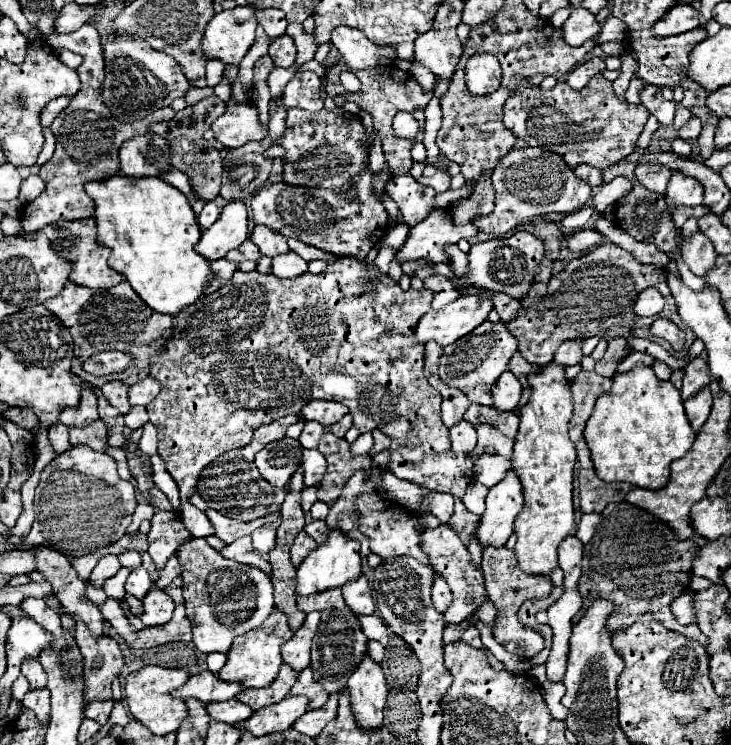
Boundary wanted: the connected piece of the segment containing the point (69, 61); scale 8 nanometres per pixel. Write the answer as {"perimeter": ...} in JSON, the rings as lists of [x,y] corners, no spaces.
{"perimeter":[[[67,49],[58,51],[57,57],[61,59],[67,67],[71,67],[71,69],[77,69],[77,67],[83,63],[83,57],[81,57],[81,55],[77,55],[77,53],[73,53],[73,51]]]}

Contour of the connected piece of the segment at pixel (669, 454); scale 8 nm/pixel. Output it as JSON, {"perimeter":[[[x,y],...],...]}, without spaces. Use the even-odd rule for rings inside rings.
{"perimeter":[[[639,363],[627,373],[617,373],[611,391],[597,399],[585,427],[585,441],[601,479],[663,489],[669,481],[671,461],[683,457],[691,449],[695,431],[689,425],[683,399],[671,381],[657,379],[651,367]]]}

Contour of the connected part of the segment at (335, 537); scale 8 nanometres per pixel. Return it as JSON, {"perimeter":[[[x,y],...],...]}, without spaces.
{"perimeter":[[[335,527],[329,529],[323,543],[317,543],[317,547],[309,553],[309,557],[303,559],[303,563],[297,567],[297,593],[299,595],[311,595],[317,591],[343,587],[347,581],[357,579],[361,575],[361,557],[359,557],[359,541],[351,539],[343,529]]]}

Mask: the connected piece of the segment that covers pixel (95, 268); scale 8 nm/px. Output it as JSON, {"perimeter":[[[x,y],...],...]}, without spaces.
{"perimeter":[[[93,217],[83,219],[83,221],[59,221],[53,225],[47,225],[43,229],[43,233],[49,237],[53,249],[57,249],[57,253],[65,259],[71,259],[73,263],[73,271],[71,271],[71,281],[83,287],[91,287],[91,289],[101,289],[101,287],[111,287],[117,285],[123,277],[113,271],[107,263],[111,251],[109,247],[103,247],[97,239],[97,223]]]}

